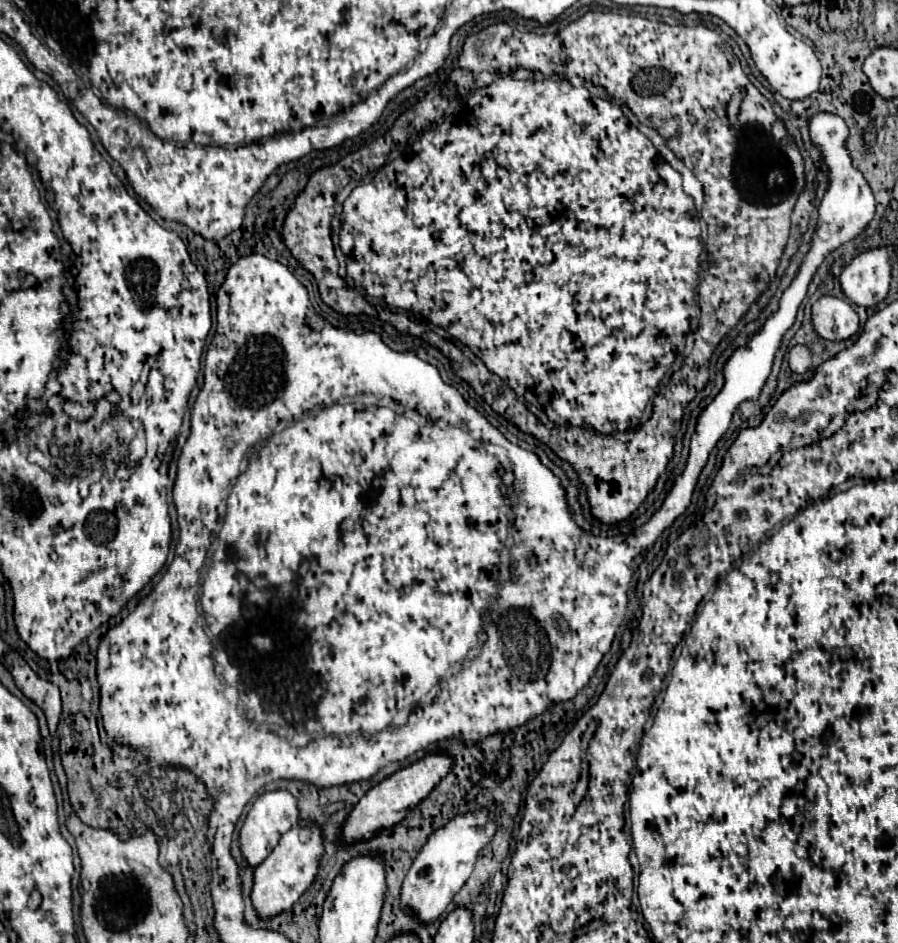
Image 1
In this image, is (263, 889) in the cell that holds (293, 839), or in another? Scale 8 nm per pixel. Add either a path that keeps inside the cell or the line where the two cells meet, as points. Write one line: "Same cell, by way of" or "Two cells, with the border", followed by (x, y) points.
Same cell, by way of (279, 875)

